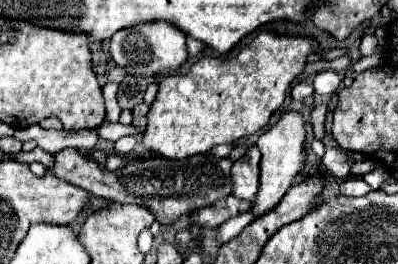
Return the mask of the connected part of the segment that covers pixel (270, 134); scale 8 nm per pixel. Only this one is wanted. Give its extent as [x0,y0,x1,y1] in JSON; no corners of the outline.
[252,111,306,217]

